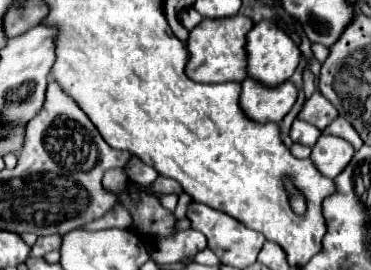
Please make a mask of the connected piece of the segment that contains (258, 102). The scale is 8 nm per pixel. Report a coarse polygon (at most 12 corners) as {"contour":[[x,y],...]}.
{"contour":[[248,77],[240,107],[258,123],[280,123],[296,103],[290,81],[270,89]]}

